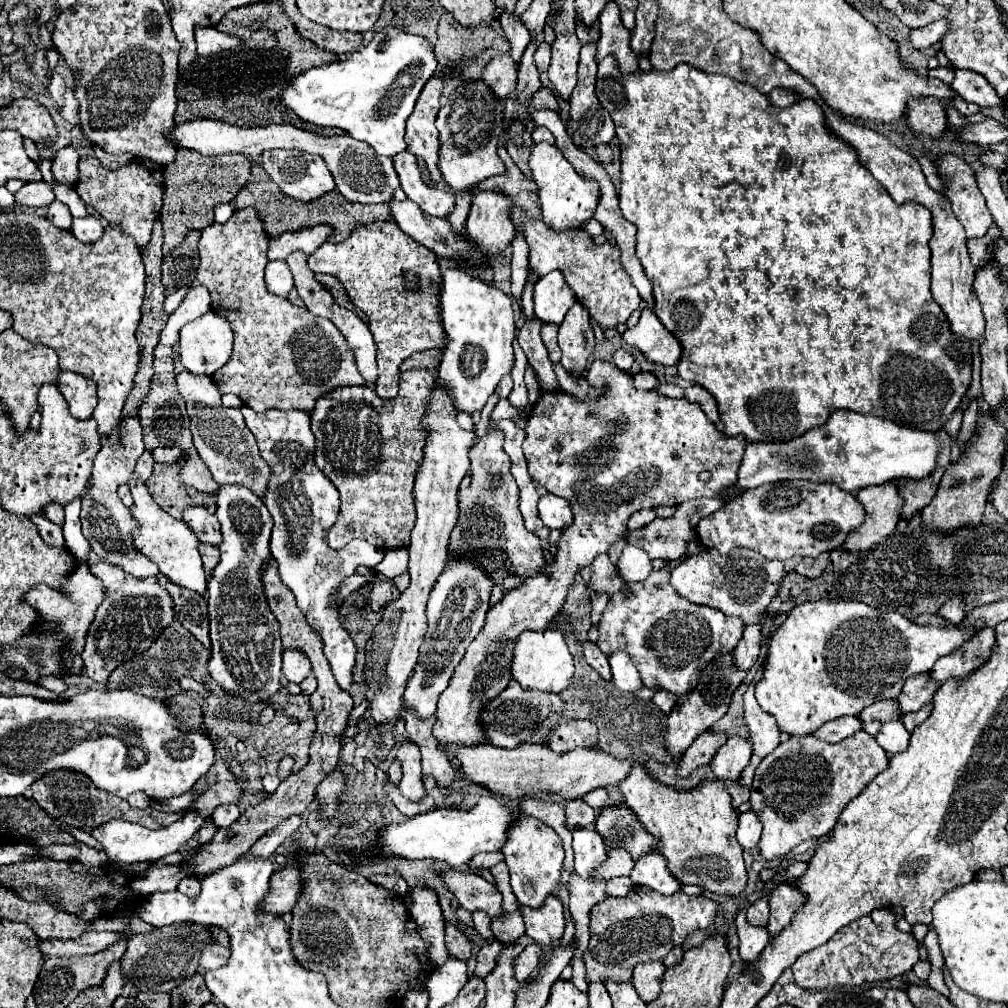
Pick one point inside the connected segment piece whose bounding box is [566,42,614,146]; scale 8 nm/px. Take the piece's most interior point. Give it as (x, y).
(589, 125)

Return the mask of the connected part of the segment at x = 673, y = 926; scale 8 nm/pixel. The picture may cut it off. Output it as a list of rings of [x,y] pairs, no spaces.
[[[634,886],[622,898],[608,898],[590,912],[590,944],[584,952],[588,982],[632,982],[632,970],[638,962],[662,960],[672,948],[682,946],[688,936],[706,930],[716,922],[720,904],[706,896],[688,896],[682,890],[664,896],[652,888]]]

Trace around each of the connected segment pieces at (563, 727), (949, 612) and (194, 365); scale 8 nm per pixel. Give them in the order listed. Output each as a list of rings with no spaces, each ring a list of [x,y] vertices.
[[[558,720],[546,744],[558,754],[574,748],[592,748],[598,744],[598,728],[588,720]]]
[[[960,596],[950,598],[950,600],[938,610],[938,614],[940,614],[948,624],[960,624],[960,622],[964,620],[964,616],[966,616],[962,598],[960,598]]]
[[[210,310],[208,314],[184,324],[184,328],[180,330],[180,356],[182,356],[182,364],[192,372],[192,374],[206,374],[212,376],[216,370],[222,368],[222,364],[228,362],[230,354],[232,354],[232,328],[228,324],[228,320],[224,320],[222,316],[218,316],[214,310]]]

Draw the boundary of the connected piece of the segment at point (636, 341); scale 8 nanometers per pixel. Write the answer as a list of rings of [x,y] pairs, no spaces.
[[[648,308],[642,310],[638,324],[628,328],[622,338],[626,344],[642,350],[654,364],[676,366],[680,360],[680,340],[676,340],[676,336],[672,336],[672,332],[668,332]]]

